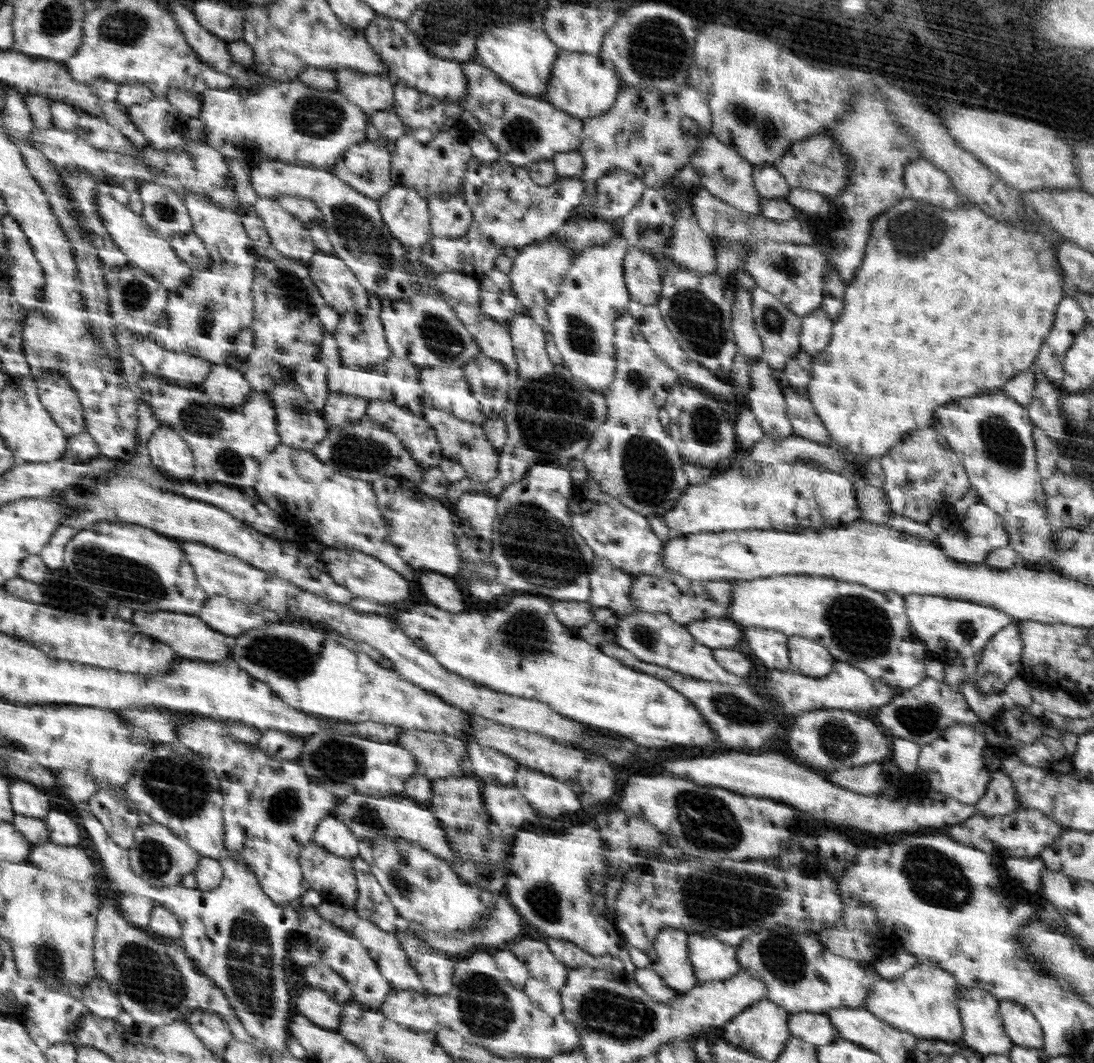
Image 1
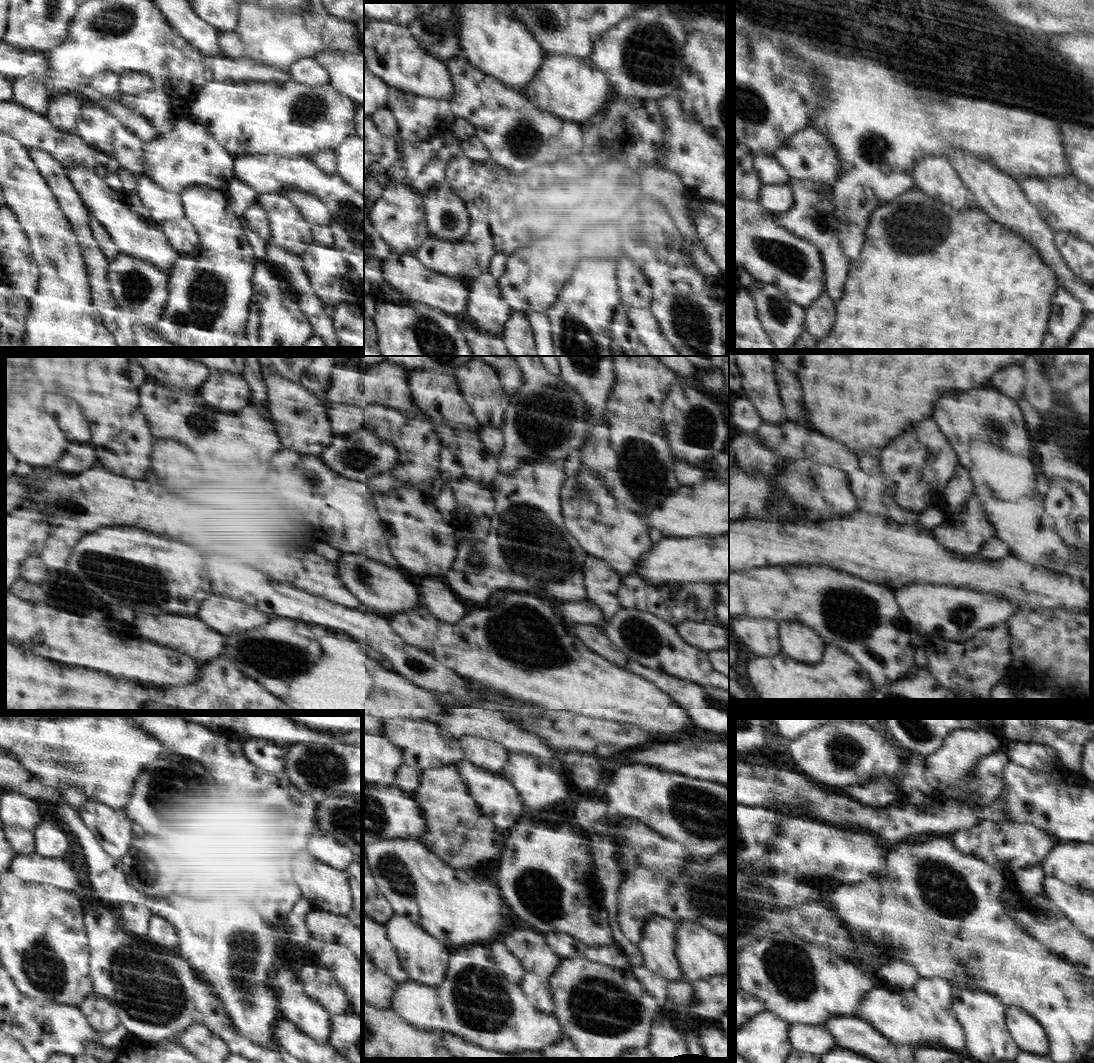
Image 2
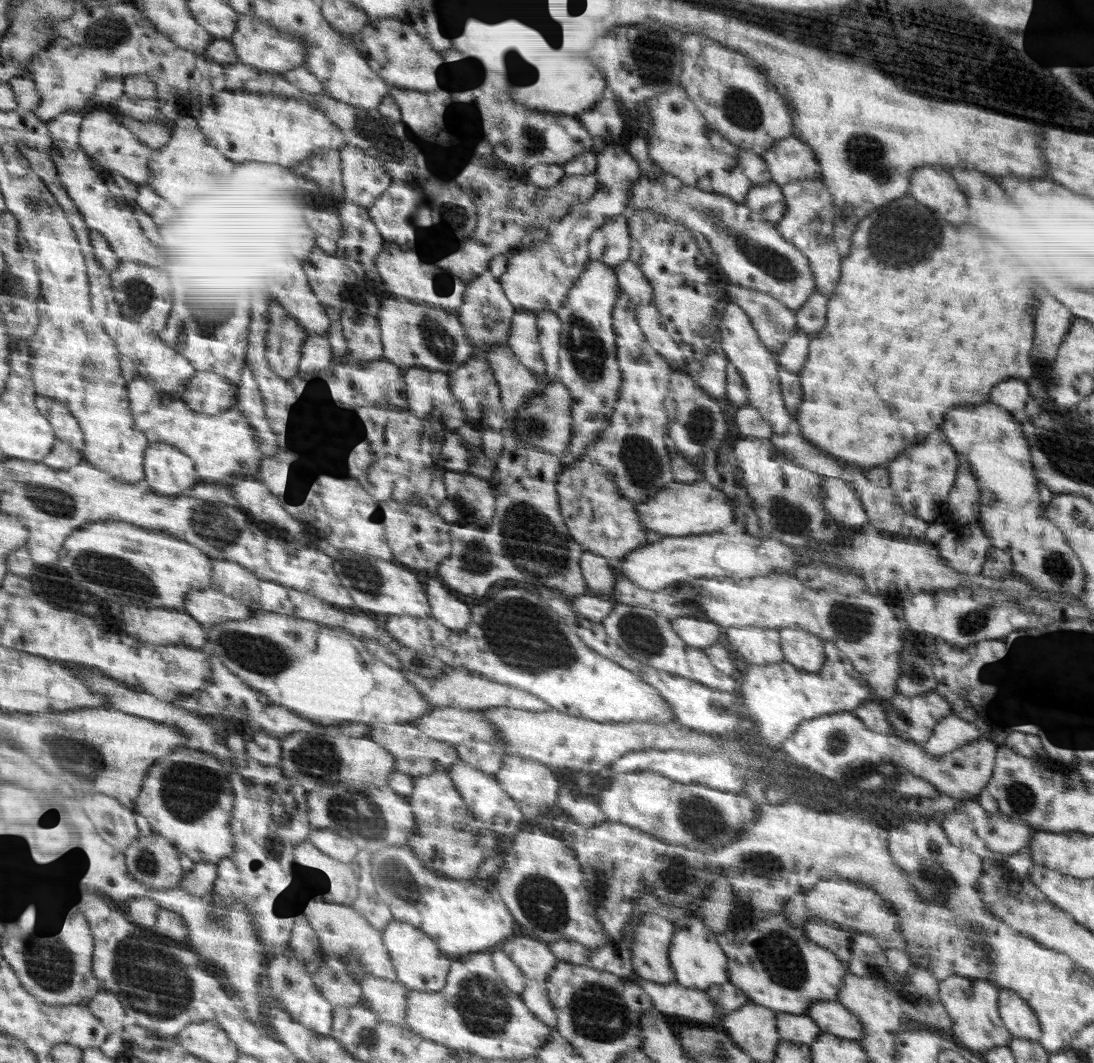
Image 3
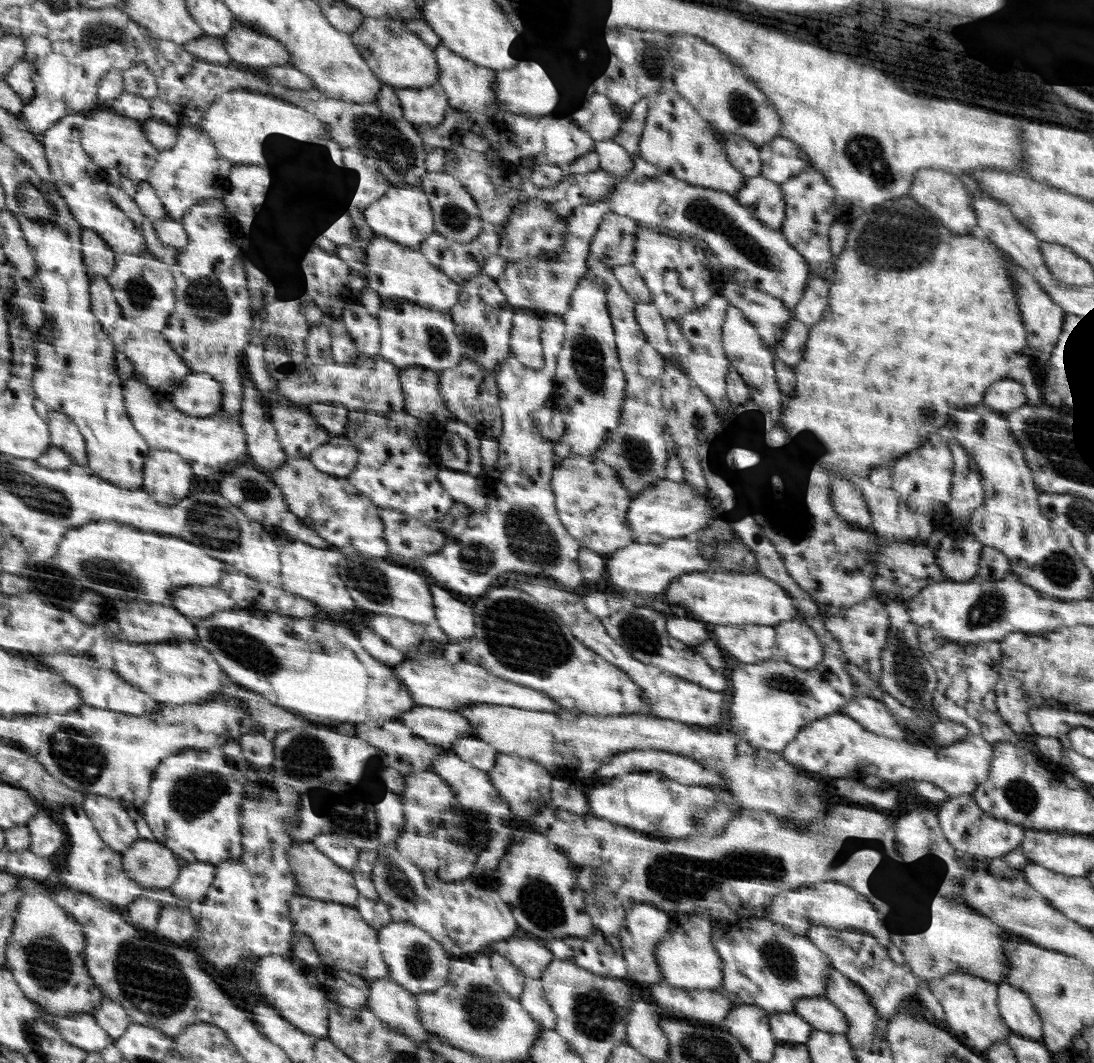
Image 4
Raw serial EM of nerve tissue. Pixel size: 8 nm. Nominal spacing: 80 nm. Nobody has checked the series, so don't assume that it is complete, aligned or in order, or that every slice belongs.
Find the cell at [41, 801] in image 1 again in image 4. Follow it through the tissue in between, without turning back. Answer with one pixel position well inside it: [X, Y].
[14, 807]

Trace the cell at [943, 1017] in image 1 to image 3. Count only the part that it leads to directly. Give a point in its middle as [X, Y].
[884, 1012]

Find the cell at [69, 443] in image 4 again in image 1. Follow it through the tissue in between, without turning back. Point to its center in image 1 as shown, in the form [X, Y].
[58, 397]

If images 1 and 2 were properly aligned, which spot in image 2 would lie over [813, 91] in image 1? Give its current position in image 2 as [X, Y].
[819, 84]

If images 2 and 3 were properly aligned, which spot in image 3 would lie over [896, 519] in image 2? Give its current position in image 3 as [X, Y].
[901, 530]

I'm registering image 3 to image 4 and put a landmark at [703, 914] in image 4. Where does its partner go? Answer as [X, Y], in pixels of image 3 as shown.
[703, 914]

